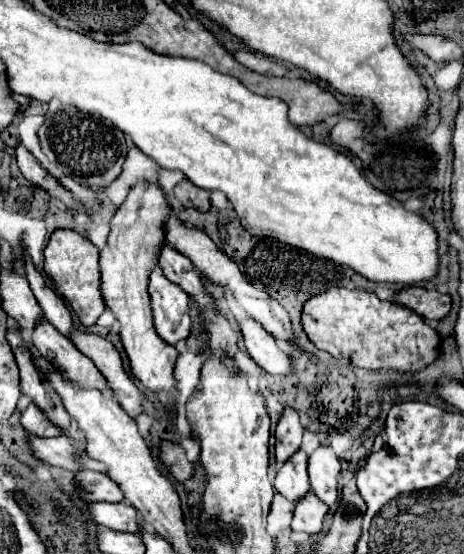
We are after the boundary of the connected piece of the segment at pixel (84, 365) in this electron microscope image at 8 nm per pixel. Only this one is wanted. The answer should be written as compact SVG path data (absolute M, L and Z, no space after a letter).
M40 318L32 330L32 348L46 360L52 360L52 364L62 366L64 374L78 382L84 388L98 388L100 392L108 392L108 386L104 384L104 378L100 376L98 368L88 360L84 354L80 354L74 344L62 336L52 324L48 324L46 318Z

